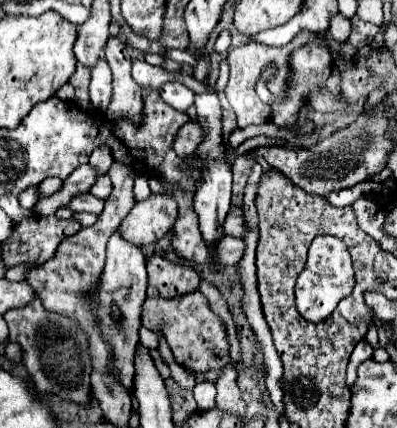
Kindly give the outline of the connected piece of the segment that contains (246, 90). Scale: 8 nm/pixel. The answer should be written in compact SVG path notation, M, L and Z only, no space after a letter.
M300 33L294 37L294 41L290 41L288 45L284 47L266 47L266 45L260 45L260 43L246 43L238 49L230 49L228 51L228 65L230 68L229 79L226 85L226 95L230 99L230 105L234 107L236 115L238 115L238 127L248 127L248 125L260 125L260 123L266 123L270 119L270 107L264 105L258 95L256 95L255 86L260 79L260 73L266 69L266 65L282 65L282 73L278 73L278 77L282 75L282 79L276 79L274 85L278 83L280 87L274 87L272 93L276 97L282 97L284 91L286 91L286 81L288 81L288 75L290 75L290 69L288 69L288 61L290 61L290 55L296 47L304 45L304 43L314 43L318 41L318 37L314 33Z

